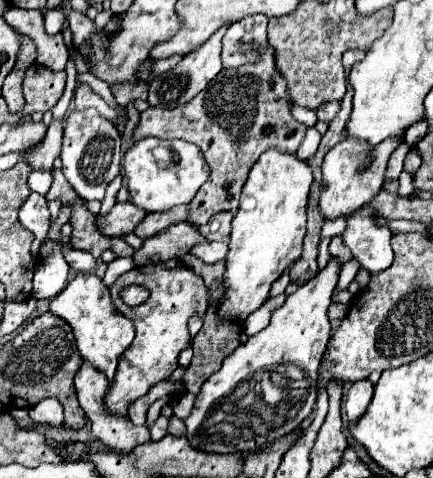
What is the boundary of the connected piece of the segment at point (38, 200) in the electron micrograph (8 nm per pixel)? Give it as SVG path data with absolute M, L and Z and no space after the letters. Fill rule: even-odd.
M31 192L31 196L25 200L25 204L19 210L19 220L35 236L31 245L31 253L36 262L40 257L41 245L45 242L45 238L47 238L47 230L49 230L47 200L41 194Z

